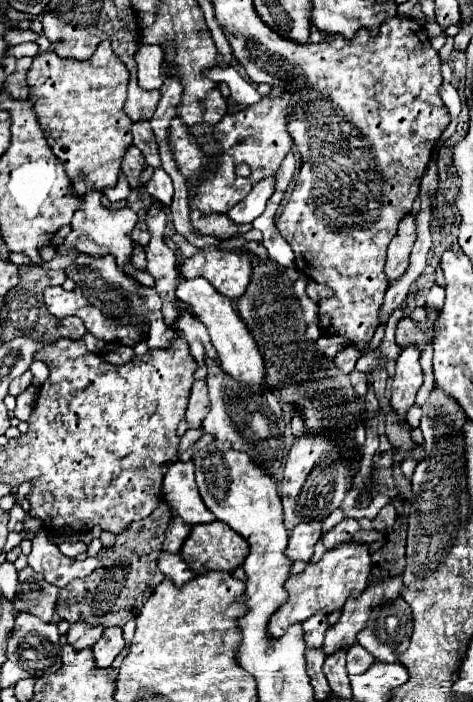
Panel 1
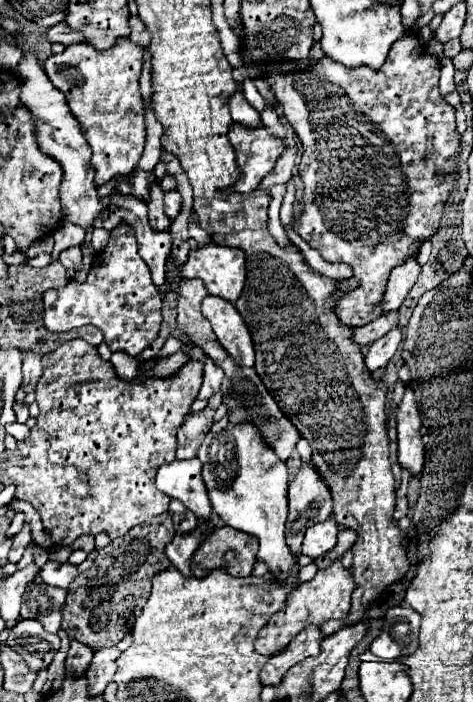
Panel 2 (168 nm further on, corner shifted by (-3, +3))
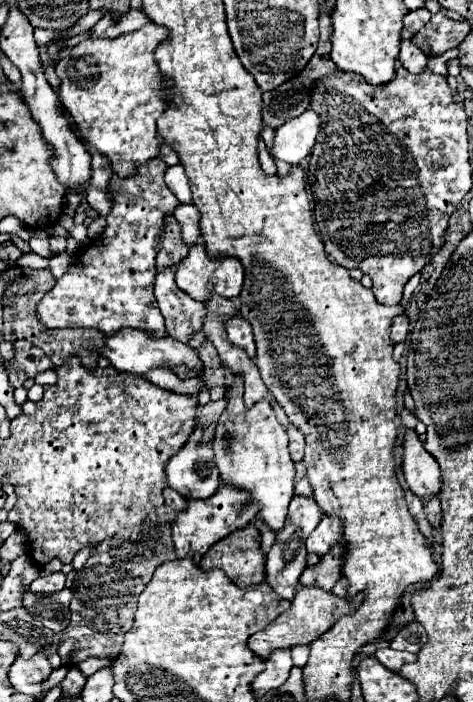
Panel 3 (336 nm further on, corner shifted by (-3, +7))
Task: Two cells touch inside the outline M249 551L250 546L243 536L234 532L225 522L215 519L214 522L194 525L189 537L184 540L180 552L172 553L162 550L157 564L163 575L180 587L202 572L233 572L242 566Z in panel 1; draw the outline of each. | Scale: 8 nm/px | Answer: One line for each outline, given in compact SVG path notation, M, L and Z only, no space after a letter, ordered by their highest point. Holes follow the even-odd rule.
M215 519L214 522L194 525L189 537L184 540L180 554L188 568L200 574L206 571L224 571L231 573L242 566L248 556L250 546L243 536L234 532L225 522Z
M162 550L157 560L159 570L163 572L165 577L171 579L176 586L183 586L196 577L197 572L188 568L188 564L183 561L180 552L172 553Z

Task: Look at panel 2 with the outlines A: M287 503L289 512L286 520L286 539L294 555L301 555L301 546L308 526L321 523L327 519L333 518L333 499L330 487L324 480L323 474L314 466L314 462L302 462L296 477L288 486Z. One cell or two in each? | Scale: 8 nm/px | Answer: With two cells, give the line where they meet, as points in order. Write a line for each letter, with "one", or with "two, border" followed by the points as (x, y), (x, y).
A: one

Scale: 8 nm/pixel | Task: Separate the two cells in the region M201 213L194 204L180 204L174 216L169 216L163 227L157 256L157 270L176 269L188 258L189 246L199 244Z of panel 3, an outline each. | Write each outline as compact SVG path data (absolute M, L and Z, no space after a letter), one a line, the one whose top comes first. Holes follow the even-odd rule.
M194 204L177 206L173 218L177 221L187 245L194 246L201 242L201 213Z
M169 216L163 227L157 256L157 270L176 269L182 260L188 258L189 245L181 236L180 227L173 216Z

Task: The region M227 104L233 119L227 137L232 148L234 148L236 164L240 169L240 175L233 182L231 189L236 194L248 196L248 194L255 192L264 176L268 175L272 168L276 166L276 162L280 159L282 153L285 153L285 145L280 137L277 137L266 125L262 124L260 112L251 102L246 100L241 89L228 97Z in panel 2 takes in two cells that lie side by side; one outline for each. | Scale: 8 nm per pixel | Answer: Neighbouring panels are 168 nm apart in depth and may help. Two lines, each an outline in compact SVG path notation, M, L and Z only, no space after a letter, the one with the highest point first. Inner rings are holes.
M241 89L228 97L228 108L233 122L240 122L249 126L262 124L260 112L251 104Z
M232 122L227 133L228 140L234 148L236 164L240 169L240 175L233 182L232 190L241 196L255 192L256 187L264 176L268 175L282 153L285 153L285 145L280 137L273 134L266 125L259 124L249 126L240 122Z

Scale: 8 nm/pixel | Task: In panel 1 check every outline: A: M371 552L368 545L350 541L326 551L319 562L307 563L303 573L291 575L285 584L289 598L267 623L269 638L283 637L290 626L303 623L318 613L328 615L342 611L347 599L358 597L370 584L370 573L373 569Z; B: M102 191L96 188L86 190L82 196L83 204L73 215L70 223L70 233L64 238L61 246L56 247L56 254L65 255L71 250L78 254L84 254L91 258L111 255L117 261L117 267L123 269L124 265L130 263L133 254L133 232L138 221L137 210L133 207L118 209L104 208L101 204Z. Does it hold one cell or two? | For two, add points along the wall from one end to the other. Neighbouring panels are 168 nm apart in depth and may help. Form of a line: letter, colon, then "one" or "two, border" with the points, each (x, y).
A: one
B: one

